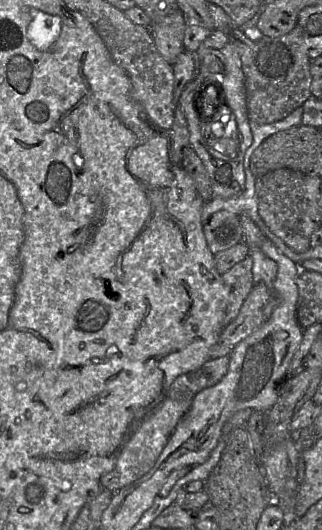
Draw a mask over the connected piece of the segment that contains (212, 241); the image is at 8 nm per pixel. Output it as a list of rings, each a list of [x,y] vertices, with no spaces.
[[[226,210],[212,214],[203,226],[203,232],[207,245],[214,255],[244,242],[239,215]]]

